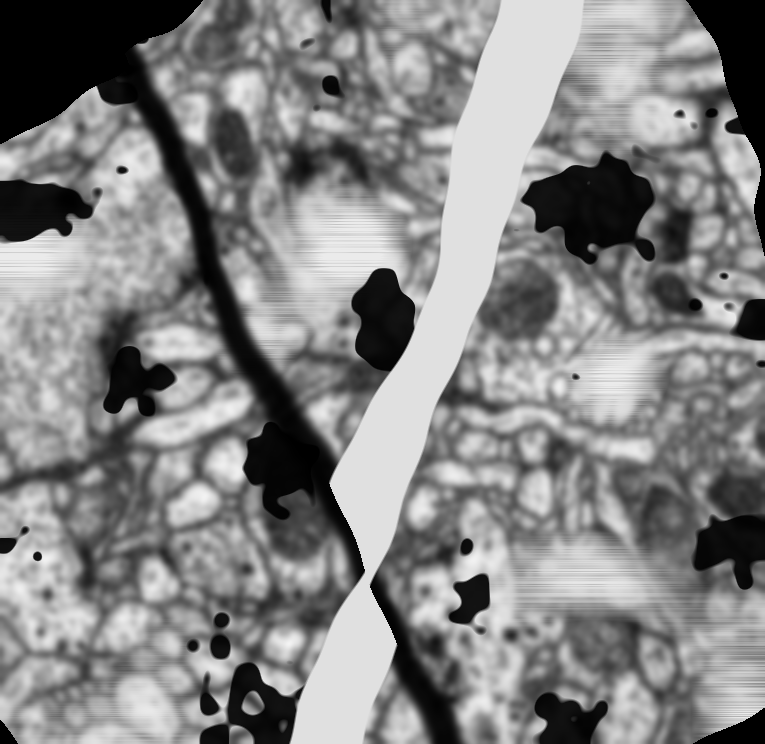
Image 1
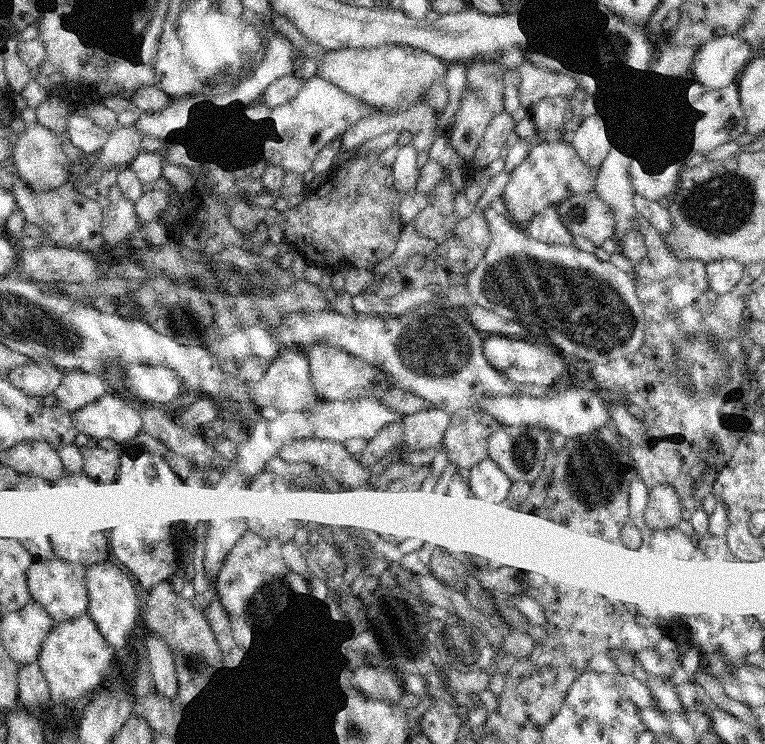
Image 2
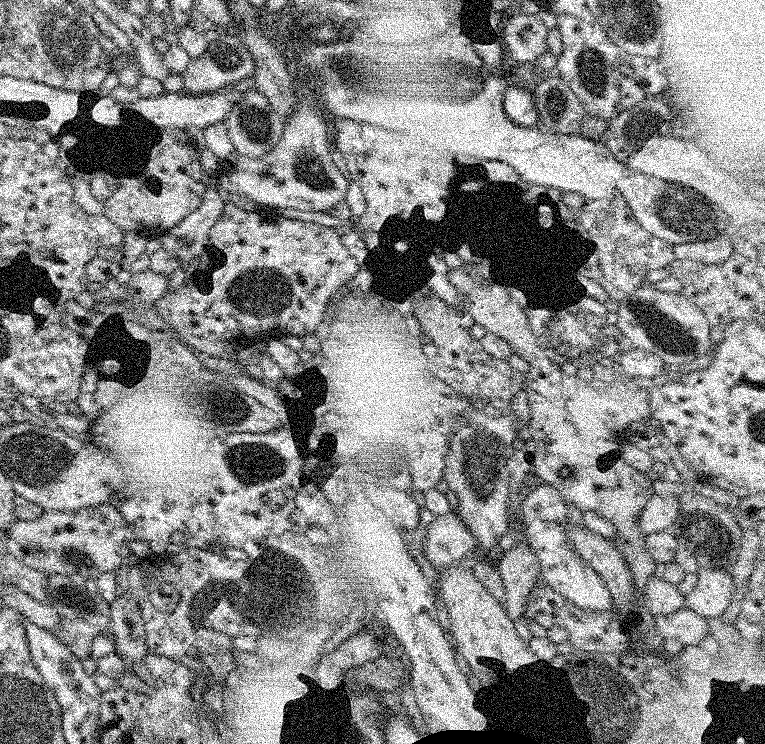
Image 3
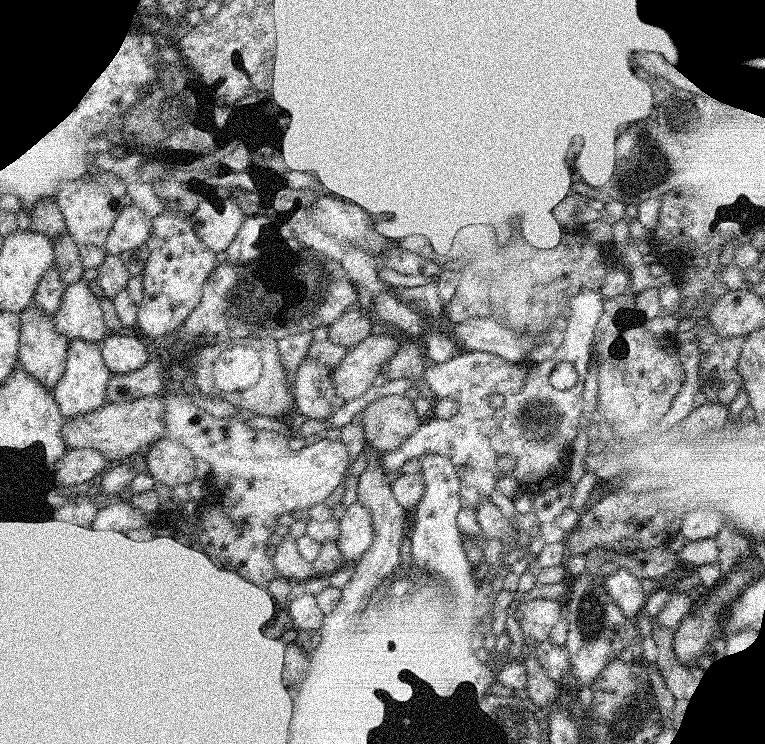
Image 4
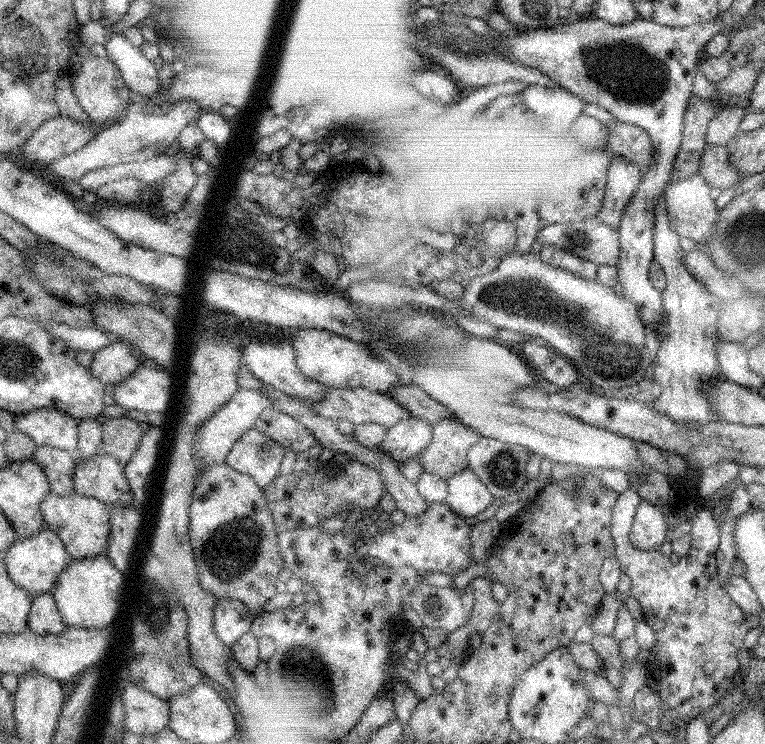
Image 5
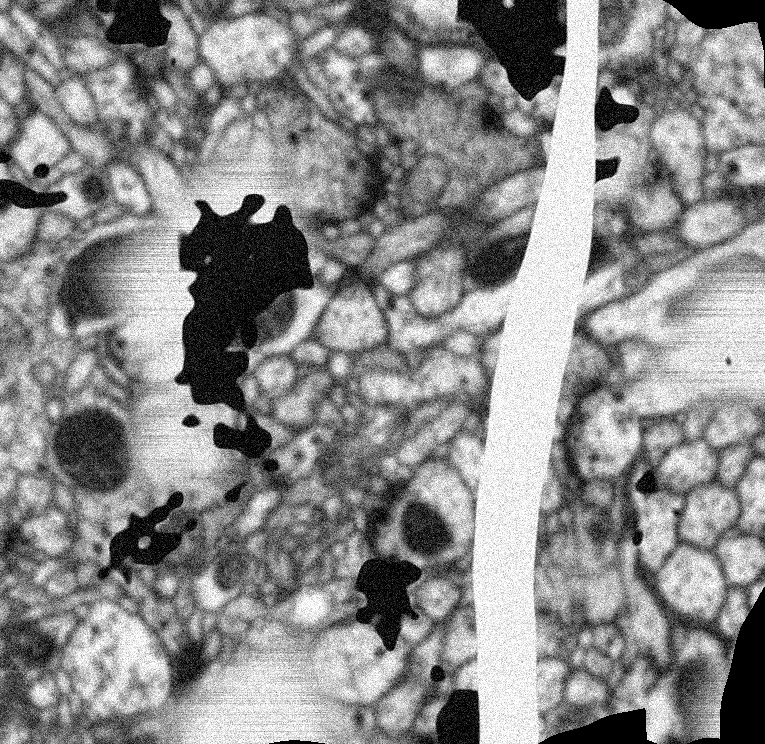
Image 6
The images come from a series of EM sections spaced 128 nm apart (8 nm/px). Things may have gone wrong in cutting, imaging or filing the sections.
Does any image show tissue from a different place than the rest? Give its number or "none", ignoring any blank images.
3

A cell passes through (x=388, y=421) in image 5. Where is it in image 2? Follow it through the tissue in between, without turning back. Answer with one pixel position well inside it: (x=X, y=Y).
(x=342, y=421)

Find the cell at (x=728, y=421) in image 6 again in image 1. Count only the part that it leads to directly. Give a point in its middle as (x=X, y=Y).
(x=129, y=625)

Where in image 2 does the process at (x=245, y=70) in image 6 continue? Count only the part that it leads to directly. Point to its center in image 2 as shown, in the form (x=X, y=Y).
(x=392, y=78)

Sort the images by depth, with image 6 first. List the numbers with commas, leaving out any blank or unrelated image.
6, 2, 5, 1, 4

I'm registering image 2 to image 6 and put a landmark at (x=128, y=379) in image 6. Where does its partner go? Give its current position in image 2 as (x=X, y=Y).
(x=563, y=403)

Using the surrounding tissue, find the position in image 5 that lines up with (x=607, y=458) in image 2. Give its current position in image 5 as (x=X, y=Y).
(x=595, y=481)

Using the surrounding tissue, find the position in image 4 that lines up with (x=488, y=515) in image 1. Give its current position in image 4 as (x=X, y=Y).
(x=337, y=472)

